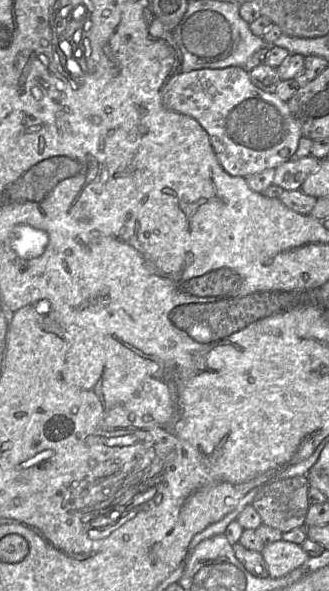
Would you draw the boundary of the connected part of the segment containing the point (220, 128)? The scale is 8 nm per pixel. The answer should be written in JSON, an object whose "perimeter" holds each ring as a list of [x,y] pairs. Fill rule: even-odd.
{"perimeter":[[[242,67],[200,69],[178,74],[165,89],[162,103],[168,110],[194,118],[209,135],[212,148],[222,168],[230,175],[247,177],[267,169],[276,169],[294,157],[302,137],[298,120],[287,102],[275,93],[262,91],[251,82]]]}

